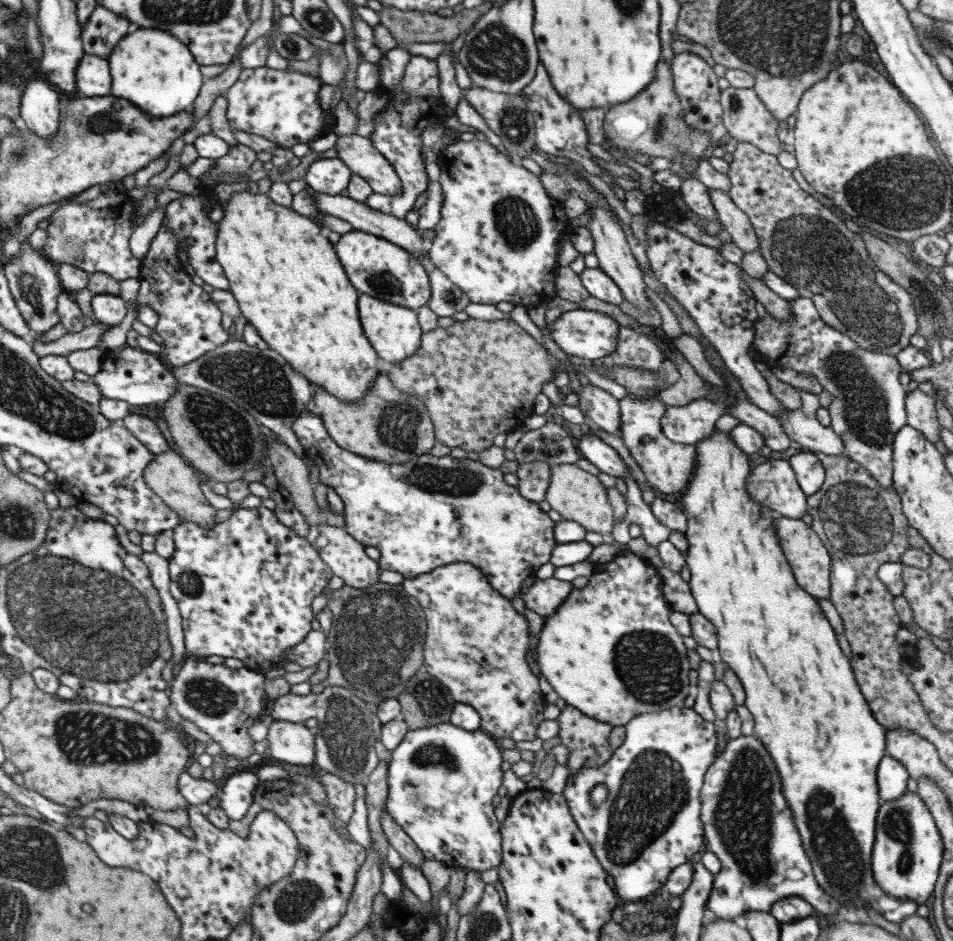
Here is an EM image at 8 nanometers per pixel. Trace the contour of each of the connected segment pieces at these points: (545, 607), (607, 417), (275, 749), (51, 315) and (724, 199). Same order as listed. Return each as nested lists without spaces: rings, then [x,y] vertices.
[[[555,578],[537,579],[524,594],[520,594],[525,608],[540,615],[549,617],[561,607],[565,597],[569,595],[572,584]]]
[[[588,383],[576,392],[579,410],[586,420],[594,422],[597,428],[609,434],[618,434],[620,414],[618,400],[605,390]]]
[[[273,721],[267,728],[267,754],[287,764],[313,764],[313,731],[301,723]]]
[[[27,239],[21,242],[21,248],[17,254],[1,265],[15,306],[26,322],[31,335],[38,336],[59,323],[56,300],[63,288],[60,285],[56,267],[57,265],[47,260],[39,249],[31,248]]]
[[[708,189],[708,196],[715,209],[718,222],[729,234],[733,244],[743,253],[758,251],[759,243],[757,243],[757,237],[755,237],[755,231],[753,231],[748,216],[733,204],[728,193]]]

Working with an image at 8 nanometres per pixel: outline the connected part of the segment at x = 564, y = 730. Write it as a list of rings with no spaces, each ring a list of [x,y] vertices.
[[[565,704],[556,718],[559,742],[567,748],[565,766],[569,779],[586,766],[601,766],[611,756],[607,738],[612,727],[585,717],[573,706]]]

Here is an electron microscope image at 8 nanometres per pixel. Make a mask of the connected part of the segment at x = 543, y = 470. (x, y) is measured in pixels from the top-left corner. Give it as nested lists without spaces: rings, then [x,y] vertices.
[[[519,463],[514,474],[517,476],[516,489],[524,499],[538,503],[545,498],[550,477],[550,466],[547,463]]]

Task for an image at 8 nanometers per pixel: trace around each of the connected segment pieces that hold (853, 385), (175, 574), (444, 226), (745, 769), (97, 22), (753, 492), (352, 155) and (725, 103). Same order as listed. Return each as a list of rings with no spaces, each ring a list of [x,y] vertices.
[[[797,297],[788,301],[790,308],[790,315],[786,321],[781,322],[776,319],[771,313],[765,313],[763,317],[759,317],[754,325],[754,335],[751,340],[754,350],[758,352],[761,356],[761,360],[766,364],[766,366],[774,366],[775,368],[790,368],[795,370],[795,373],[805,373],[809,375],[822,386],[822,390],[826,390],[831,395],[831,402],[826,406],[828,415],[830,418],[830,429],[842,440],[844,454],[849,458],[850,461],[855,461],[858,465],[861,465],[875,480],[878,485],[883,488],[887,488],[892,484],[892,442],[894,439],[894,434],[902,427],[906,425],[906,412],[904,409],[904,396],[906,395],[905,388],[901,387],[899,383],[899,376],[901,374],[900,366],[894,358],[893,355],[883,354],[877,351],[868,351],[858,348],[858,346],[853,342],[846,334],[841,331],[831,328],[831,326],[826,325],[818,315],[812,300],[805,297]]]
[[[259,505],[249,509],[237,508],[232,510],[226,521],[215,523],[211,528],[201,528],[197,523],[181,520],[171,529],[174,551],[168,558],[168,578],[167,586],[169,594],[174,598],[177,610],[180,615],[180,623],[184,637],[184,648],[188,657],[202,659],[206,656],[222,656],[225,658],[235,658],[243,663],[243,667],[257,673],[266,673],[268,670],[282,664],[279,657],[283,651],[295,647],[305,639],[306,634],[311,630],[311,601],[321,594],[327,586],[332,574],[330,568],[319,558],[317,550],[308,542],[305,537],[297,536],[291,529],[277,522],[274,511]]]
[[[456,140],[437,152],[436,161],[441,174],[438,183],[442,190],[440,219],[433,228],[435,237],[426,253],[428,259],[451,284],[467,295],[475,304],[510,302],[523,307],[540,307],[556,296],[554,280],[559,240],[573,234],[574,228],[563,213],[562,204],[547,194],[540,179],[523,168],[518,161],[510,161],[491,144],[481,140]]]
[[[740,734],[728,741],[720,755],[715,756],[705,771],[699,794],[700,819],[706,848],[719,859],[720,869],[712,880],[711,892],[702,918],[703,925],[713,919],[743,916],[749,911],[769,912],[770,906],[783,897],[801,897],[815,911],[828,916],[841,907],[836,898],[829,898],[829,894],[825,894],[816,883],[781,789],[774,762],[754,735]]]
[[[96,5],[87,17],[80,32],[84,54],[104,56],[104,59],[107,60],[107,55],[111,52],[111,49],[127,34],[128,24],[129,21],[127,19],[121,18],[106,10],[106,8]]]
[[[788,460],[759,463],[745,479],[745,492],[781,517],[800,519],[806,512],[806,494],[799,488]]]
[[[357,134],[337,136],[333,149],[336,149],[336,158],[343,162],[353,175],[367,182],[373,193],[390,197],[400,193],[400,181],[389,160],[373,148],[368,138]]]
[[[724,88],[720,91],[719,104],[722,109],[721,120],[723,127],[731,139],[733,138],[739,143],[745,142],[751,144],[761,150],[761,152],[772,154],[773,156],[779,154],[779,152],[793,153],[794,147],[790,142],[781,143],[777,139],[779,121],[775,121],[771,113],[765,109],[765,106],[755,95],[755,91],[752,88]]]

